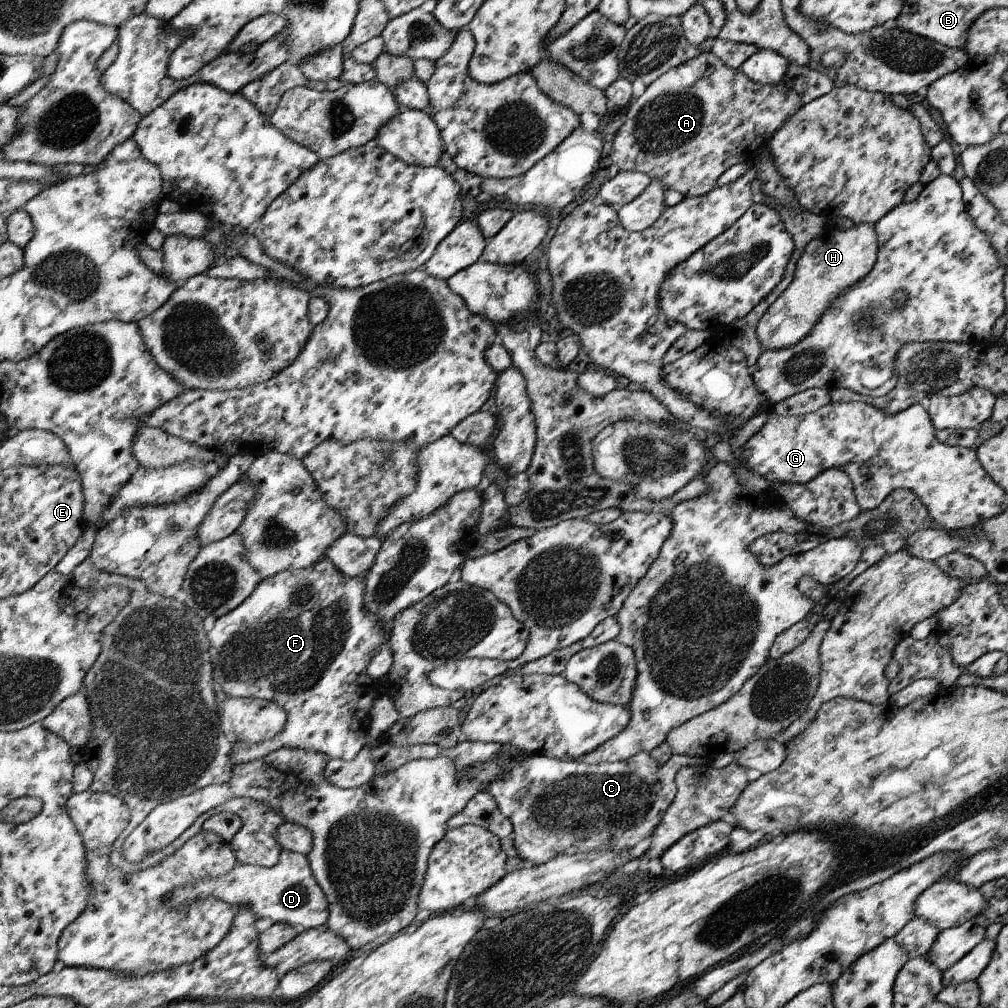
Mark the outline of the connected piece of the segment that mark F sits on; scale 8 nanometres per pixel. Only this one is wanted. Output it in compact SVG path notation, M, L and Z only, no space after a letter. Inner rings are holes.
M322 558L312 567L285 570L271 577L262 579L257 586L256 591L241 604L228 614L221 616L214 623L214 627L209 631L210 652L213 657L213 677L222 686L224 692L229 697L252 697L253 699L266 699L274 701L281 706L288 715L285 729L269 741L261 743L250 743L240 740L234 741L233 761L235 767L238 765L249 763L251 760L261 759L269 754L269 752L277 751L281 748L295 748L311 750L314 752L324 753L331 756L332 759L341 758L351 761L356 758L361 748L366 745L366 738L369 726L369 712L373 710L373 704L376 703L378 697L384 696L383 685L375 678L369 675L369 664L372 663L373 656L377 655L377 650L386 642L388 642L391 634L383 629L383 624L379 623L379 616L365 609L365 584L366 577L348 576L341 571L333 561L328 558Z

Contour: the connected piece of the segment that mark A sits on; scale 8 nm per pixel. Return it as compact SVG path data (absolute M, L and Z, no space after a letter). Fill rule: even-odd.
M702 52L688 62L684 62L678 67L674 67L661 76L660 79L653 80L640 97L632 100L626 111L626 122L620 126L616 132L610 158L618 166L620 171L640 171L650 175L653 180L662 181L669 190L678 191L685 197L699 197L708 194L714 187L718 186L718 180L729 170L730 167L740 163L751 163L757 158L758 151L764 151L772 140L774 134L789 122L789 118L794 116L803 107L802 95L794 89L787 87L784 82L778 84L762 84L758 81L750 80L741 70L730 68L721 57L717 57L712 52Z

